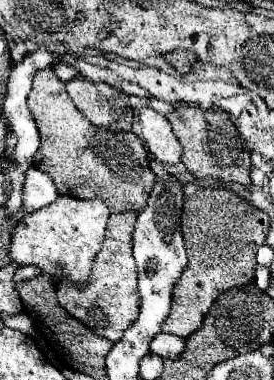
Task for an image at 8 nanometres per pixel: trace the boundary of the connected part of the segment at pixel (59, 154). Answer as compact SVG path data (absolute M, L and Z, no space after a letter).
M45 69L35 75L27 107L31 109L41 135L41 147L33 165L53 179L61 195L103 199L111 213L123 213L127 209L133 209L135 213L143 211L157 177L149 169L149 153L137 135L131 135L131 131L109 133L93 127L77 111L53 69Z

